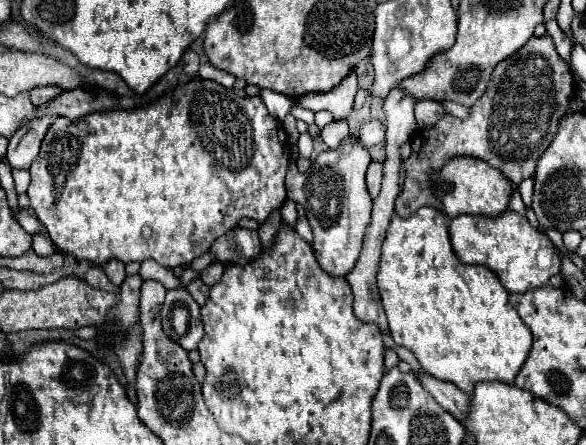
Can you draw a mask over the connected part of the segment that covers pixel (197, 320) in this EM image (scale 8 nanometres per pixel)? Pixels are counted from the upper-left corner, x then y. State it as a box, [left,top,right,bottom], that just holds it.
[163,289,203,351]

